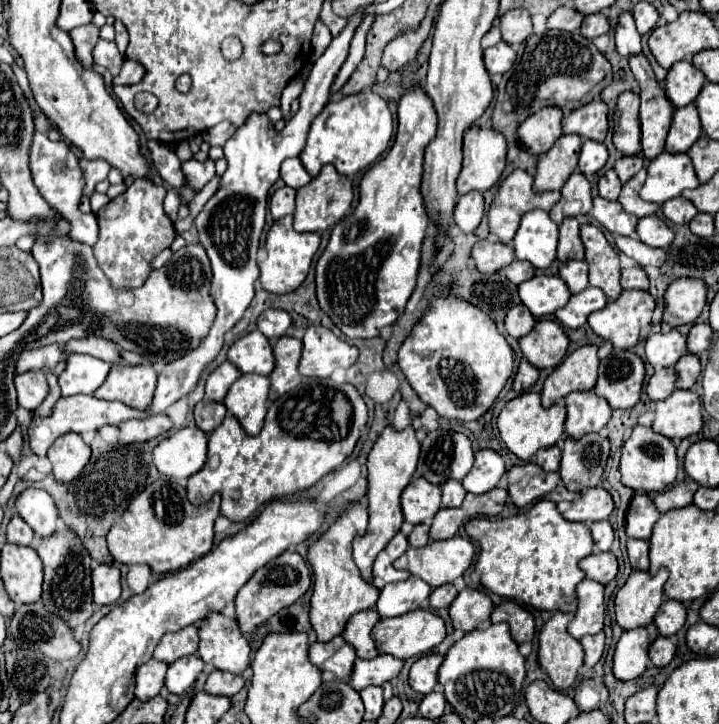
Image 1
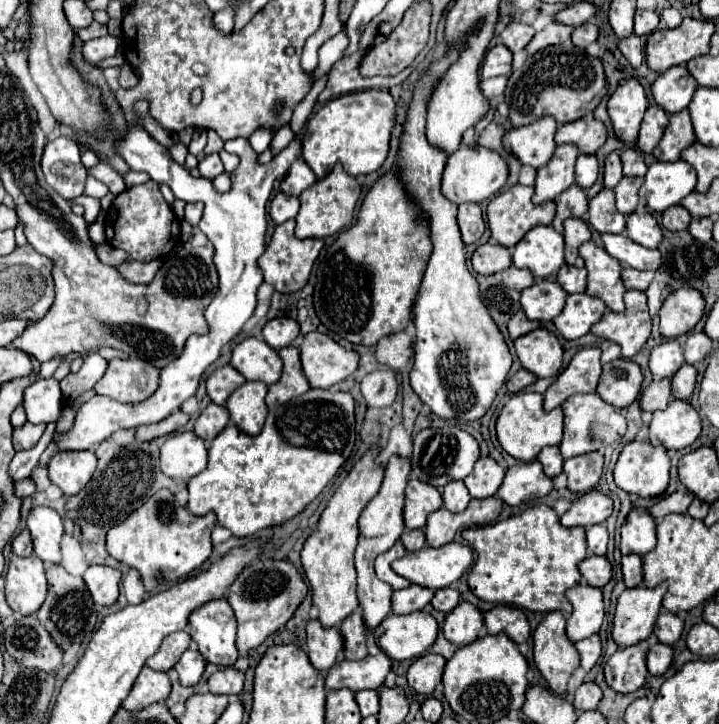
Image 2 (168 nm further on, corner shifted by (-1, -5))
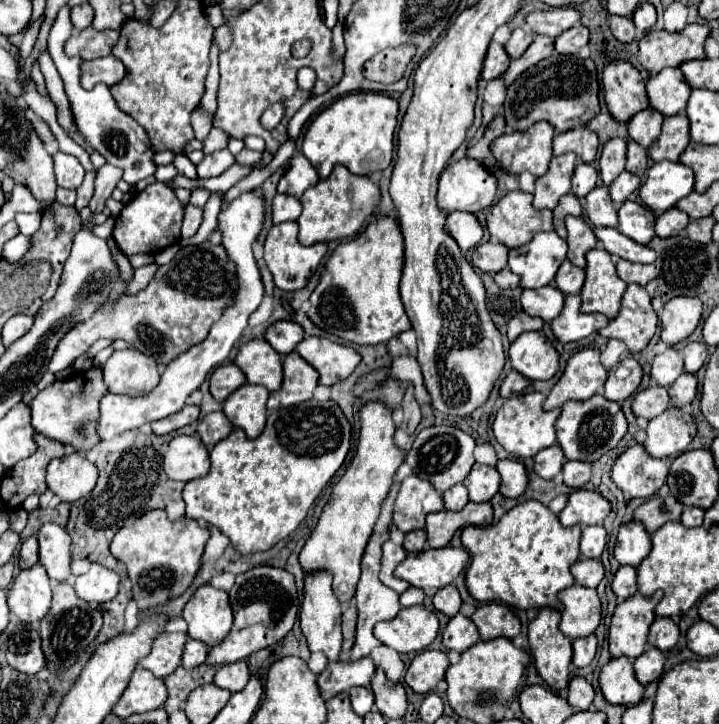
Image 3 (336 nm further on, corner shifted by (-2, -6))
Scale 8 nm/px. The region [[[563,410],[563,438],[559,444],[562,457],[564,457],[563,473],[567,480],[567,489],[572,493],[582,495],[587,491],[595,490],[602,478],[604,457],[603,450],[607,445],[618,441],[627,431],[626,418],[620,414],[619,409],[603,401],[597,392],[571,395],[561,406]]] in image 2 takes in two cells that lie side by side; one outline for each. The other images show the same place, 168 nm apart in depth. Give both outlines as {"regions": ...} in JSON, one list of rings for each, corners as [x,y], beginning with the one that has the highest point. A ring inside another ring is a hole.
{"regions":[[[[597,392],[571,395],[561,406],[563,410],[563,438],[559,444],[562,457],[571,457],[590,453],[603,452],[607,445],[618,441],[627,431],[626,418],[619,409],[603,401]]],[[[591,451],[565,459],[563,473],[568,478],[567,489],[579,495],[595,490],[603,476],[603,465],[603,452],[600,451]]]]}

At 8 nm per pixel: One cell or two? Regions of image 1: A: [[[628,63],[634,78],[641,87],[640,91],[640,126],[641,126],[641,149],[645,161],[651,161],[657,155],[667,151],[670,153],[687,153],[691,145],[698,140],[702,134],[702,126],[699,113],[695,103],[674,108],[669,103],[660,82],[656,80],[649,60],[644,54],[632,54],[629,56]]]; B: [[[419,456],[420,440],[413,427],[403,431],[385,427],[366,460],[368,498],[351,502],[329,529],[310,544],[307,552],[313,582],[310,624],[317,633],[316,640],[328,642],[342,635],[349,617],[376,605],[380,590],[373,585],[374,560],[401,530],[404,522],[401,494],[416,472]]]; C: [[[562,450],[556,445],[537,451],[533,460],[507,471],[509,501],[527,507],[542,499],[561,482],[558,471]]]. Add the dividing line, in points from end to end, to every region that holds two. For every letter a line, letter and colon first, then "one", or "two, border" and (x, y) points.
A: two, border (675, 109), (672, 113), (664, 141), (665, 150)
B: two, border (366, 499), (367, 524), (364, 531), (352, 540), (351, 556), (359, 575), (372, 585)
C: two, border (533, 460), (546, 471), (557, 473)

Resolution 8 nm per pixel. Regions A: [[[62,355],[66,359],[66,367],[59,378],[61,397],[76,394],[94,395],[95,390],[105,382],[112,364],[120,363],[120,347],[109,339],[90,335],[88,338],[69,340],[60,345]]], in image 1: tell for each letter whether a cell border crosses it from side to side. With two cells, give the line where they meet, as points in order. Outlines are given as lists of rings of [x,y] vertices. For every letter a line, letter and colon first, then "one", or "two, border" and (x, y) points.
A: two, border (64, 356), (75, 352), (84, 353), (99, 357), (108, 361), (111, 365)

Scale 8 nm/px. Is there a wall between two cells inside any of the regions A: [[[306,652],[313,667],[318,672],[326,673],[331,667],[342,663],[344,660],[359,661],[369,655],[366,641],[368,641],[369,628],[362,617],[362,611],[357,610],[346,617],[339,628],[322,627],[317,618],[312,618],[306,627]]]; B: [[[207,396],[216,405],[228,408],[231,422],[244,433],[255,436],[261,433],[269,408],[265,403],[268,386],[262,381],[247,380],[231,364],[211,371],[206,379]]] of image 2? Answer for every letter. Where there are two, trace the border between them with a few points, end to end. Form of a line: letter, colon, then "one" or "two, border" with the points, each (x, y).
A: two, border (339, 628), (342, 644), (345, 659)
B: two, border (247, 380), (226, 399), (225, 405)

